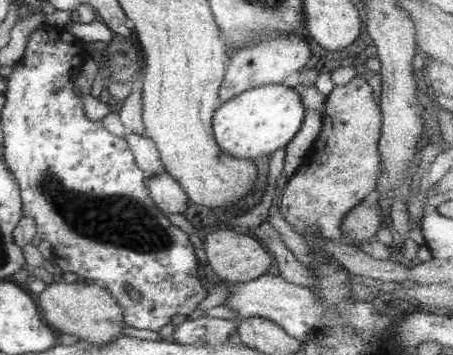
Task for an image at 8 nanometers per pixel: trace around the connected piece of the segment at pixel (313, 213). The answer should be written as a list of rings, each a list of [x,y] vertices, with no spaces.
[[[359,76],[353,77],[349,83],[333,86],[325,96],[322,124],[317,139],[306,149],[299,167],[284,185],[279,207],[279,214],[293,231],[306,235],[319,235],[335,243],[344,242],[341,232],[343,217],[362,200],[372,197],[380,170],[380,111],[373,100],[371,86]]]

